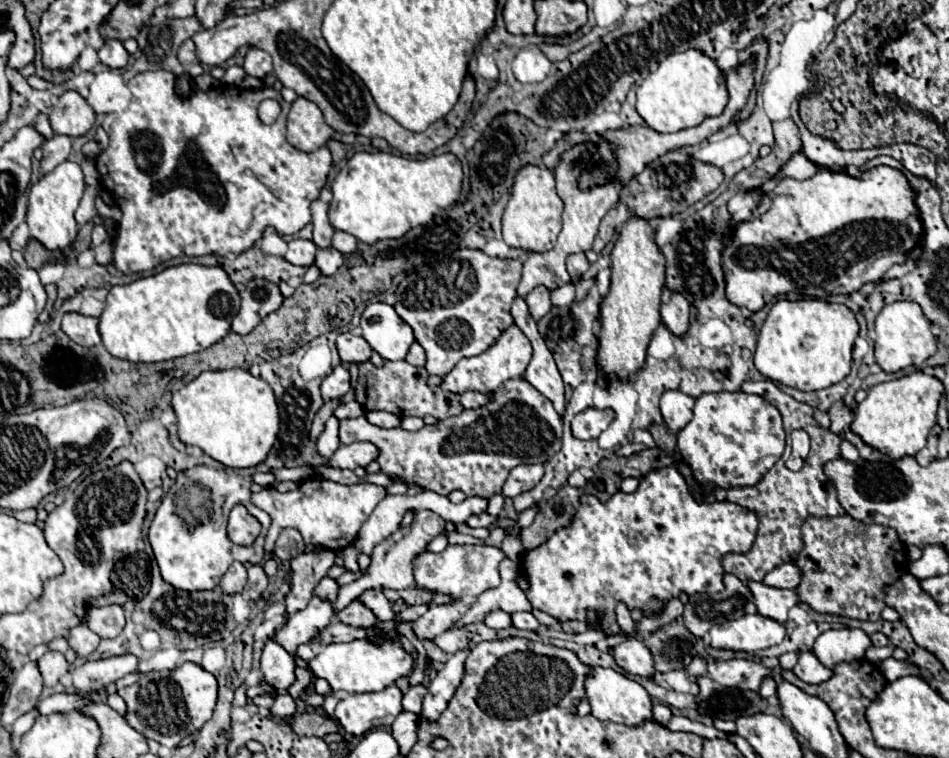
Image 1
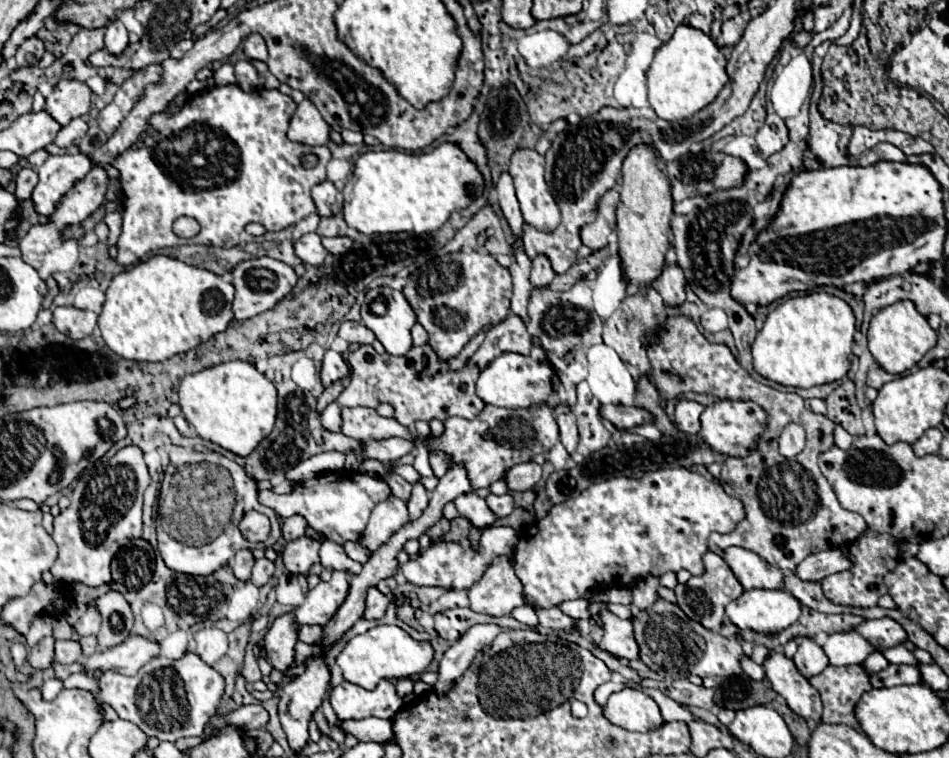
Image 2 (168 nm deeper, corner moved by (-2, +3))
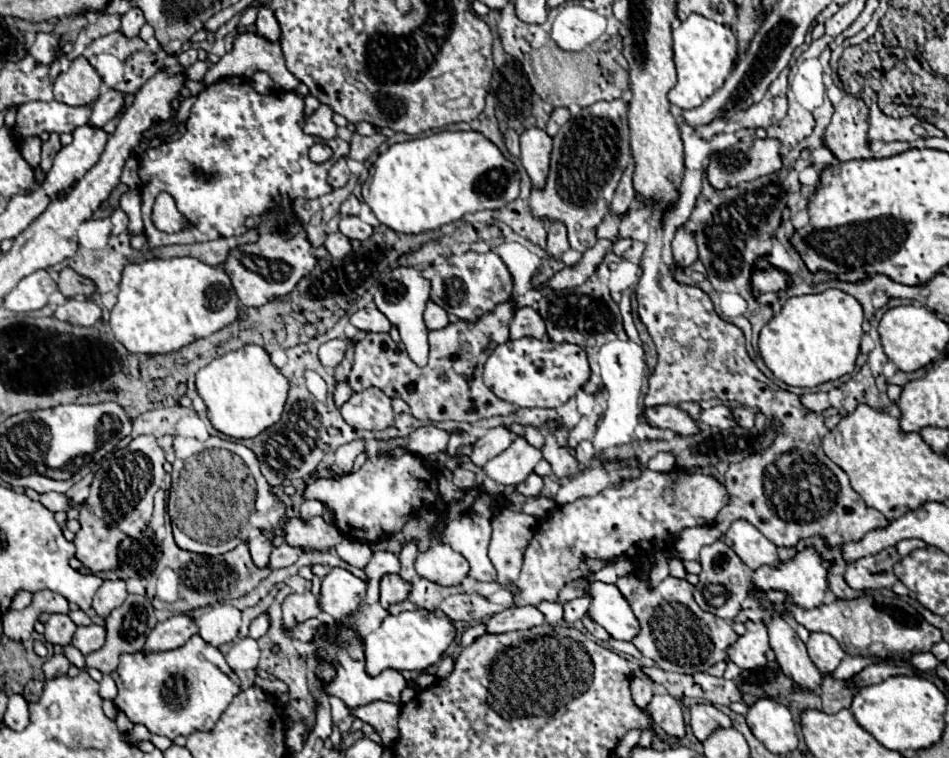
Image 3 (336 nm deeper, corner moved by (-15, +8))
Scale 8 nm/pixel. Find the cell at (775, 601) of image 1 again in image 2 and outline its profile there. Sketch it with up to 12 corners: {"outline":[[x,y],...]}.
{"outline":[[730,546],[726,564],[744,588],[776,590],[784,574],[752,550]]}

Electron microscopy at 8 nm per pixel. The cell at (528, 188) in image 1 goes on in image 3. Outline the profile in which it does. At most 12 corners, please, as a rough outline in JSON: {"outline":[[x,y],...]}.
{"outline":[[541,129],[521,135],[521,163],[543,189],[549,175],[551,137]]}

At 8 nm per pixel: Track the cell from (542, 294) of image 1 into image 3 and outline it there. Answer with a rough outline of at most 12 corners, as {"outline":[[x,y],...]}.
{"outline":[[547,225],[545,251],[553,259],[569,249],[565,225]]}

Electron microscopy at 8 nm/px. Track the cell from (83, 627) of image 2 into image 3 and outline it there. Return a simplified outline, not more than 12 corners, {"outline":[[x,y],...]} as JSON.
{"outline":[[105,581],[93,597],[99,617],[109,617],[127,597],[125,581]]}

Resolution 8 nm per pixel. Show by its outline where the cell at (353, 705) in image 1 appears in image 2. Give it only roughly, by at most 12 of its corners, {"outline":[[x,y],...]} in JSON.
{"outline":[[344,680],[328,698],[340,720],[390,720],[404,704],[390,680]]}

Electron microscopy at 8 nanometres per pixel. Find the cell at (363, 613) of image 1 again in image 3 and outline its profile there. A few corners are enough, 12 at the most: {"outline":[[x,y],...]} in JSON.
{"outline":[[399,575],[381,579],[383,609],[405,601],[411,585]]}

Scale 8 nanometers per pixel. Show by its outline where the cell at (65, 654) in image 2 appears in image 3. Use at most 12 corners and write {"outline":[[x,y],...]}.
{"outline":[[99,625],[77,627],[73,645],[89,655],[105,643]]}

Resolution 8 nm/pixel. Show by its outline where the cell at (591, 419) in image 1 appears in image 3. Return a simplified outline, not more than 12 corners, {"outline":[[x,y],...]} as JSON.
{"outline":[[675,405],[645,407],[651,427],[679,435],[697,433],[697,423]]}

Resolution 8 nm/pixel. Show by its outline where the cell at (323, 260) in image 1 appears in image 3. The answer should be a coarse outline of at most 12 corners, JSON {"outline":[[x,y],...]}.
{"outline":[[341,217],[339,231],[347,239],[365,241],[373,227],[359,217]]}

